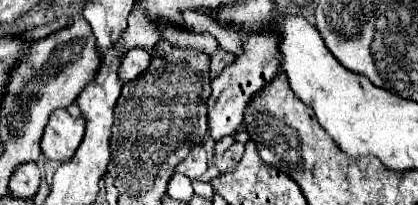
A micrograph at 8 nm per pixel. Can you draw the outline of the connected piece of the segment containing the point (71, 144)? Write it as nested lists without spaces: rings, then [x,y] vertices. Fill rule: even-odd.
[[[56,109],[44,127],[42,153],[54,161],[68,161],[84,137],[84,125],[84,119],[74,119],[66,109]]]

